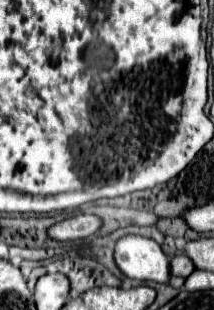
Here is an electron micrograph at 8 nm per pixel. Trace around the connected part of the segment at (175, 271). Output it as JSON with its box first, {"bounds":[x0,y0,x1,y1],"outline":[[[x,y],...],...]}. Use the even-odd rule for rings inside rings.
{"bounds":[171,254,195,278],"outline":[[[179,254],[179,256],[171,258],[171,276],[187,278],[193,270],[195,270],[195,266],[193,266],[193,262],[185,254]]]}

